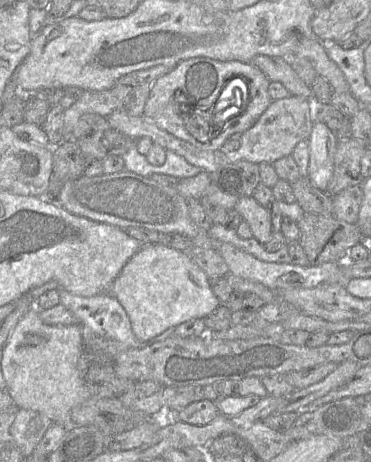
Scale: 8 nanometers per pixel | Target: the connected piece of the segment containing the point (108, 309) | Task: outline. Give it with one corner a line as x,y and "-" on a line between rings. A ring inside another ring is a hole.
59,289
60,303
62,303
69,311
77,318
80,326
89,334
94,334
100,337
113,339
132,348
142,348
151,345
155,342
163,341
173,335
175,327
170,327
158,336
155,336
149,341
138,340
133,331
128,314
118,299
110,292
102,292
95,296
81,296
63,289
-
113,315
120,316
120,322
113,322

